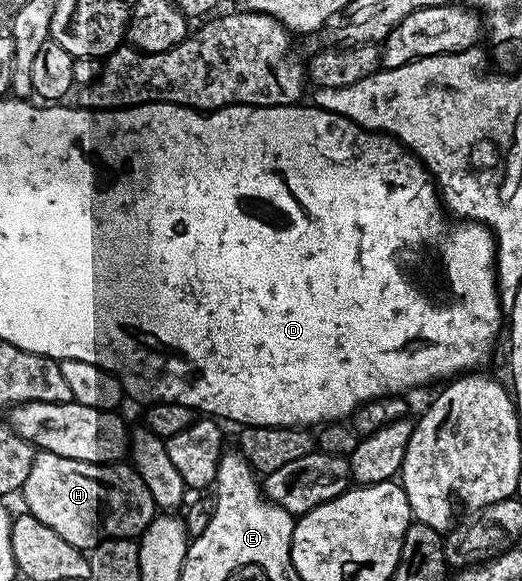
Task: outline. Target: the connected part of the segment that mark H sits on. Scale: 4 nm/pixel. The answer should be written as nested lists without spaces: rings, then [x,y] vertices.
[[[36,452],[33,459],[33,467],[29,467],[29,475],[26,476],[21,490],[21,498],[25,504],[26,512],[32,513],[45,527],[53,527],[65,543],[73,543],[73,547],[90,551],[99,544],[112,537],[130,537],[142,534],[156,516],[157,506],[153,495],[149,495],[149,487],[136,475],[130,467],[124,469],[118,464],[98,465],[97,463],[81,463],[77,459],[65,459],[61,455]]]

